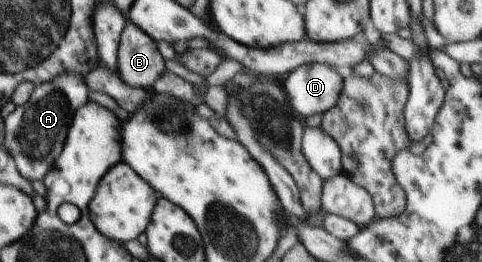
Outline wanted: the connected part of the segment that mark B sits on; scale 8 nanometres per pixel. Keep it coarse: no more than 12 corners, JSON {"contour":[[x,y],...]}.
{"contour":[[127,21],[117,72],[152,89],[166,70],[157,42]]}

